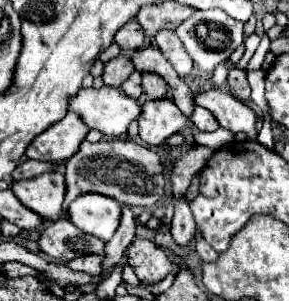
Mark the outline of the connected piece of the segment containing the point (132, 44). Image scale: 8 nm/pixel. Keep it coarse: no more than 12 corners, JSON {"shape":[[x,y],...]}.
{"shape":[[137,19],[125,23],[115,43],[123,51],[143,47],[145,33]]}

